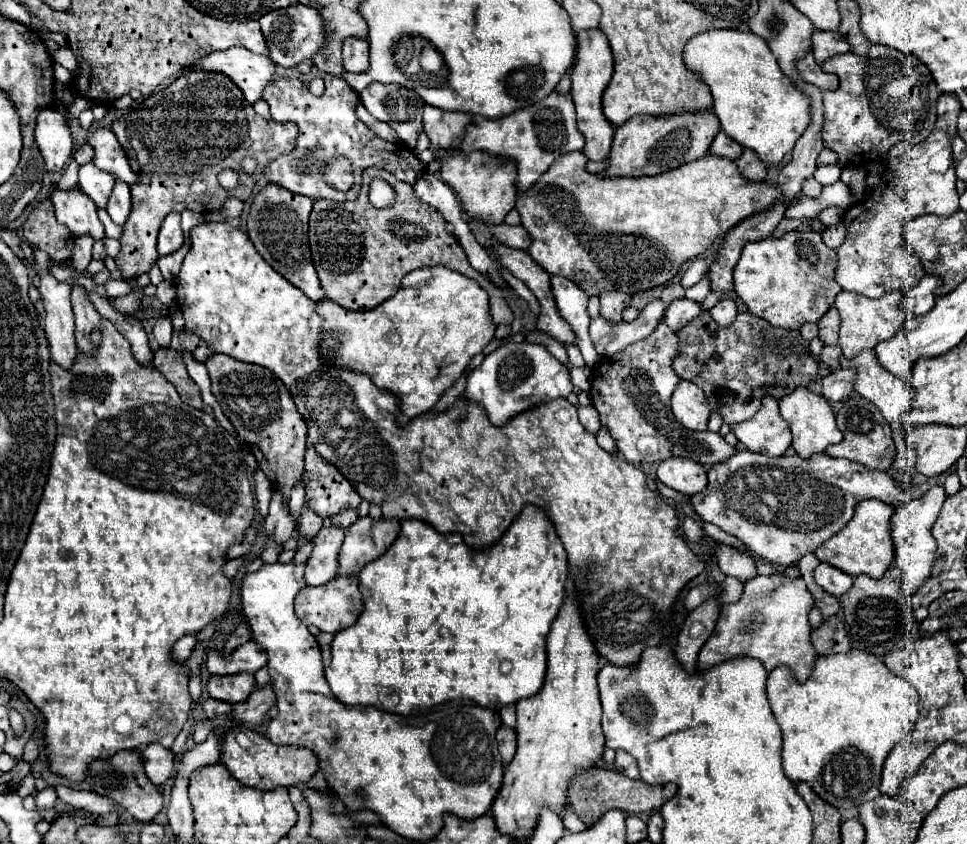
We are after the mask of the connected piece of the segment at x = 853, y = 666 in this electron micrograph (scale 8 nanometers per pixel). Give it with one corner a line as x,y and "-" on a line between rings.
865,650
819,656
807,682
799,682
791,668
777,666
767,678
767,698
783,732
783,770
787,778
793,782
807,782
825,802
839,810
859,806
881,794
879,784
883,762
891,748
913,730
919,716
915,688
905,678
891,674
881,658

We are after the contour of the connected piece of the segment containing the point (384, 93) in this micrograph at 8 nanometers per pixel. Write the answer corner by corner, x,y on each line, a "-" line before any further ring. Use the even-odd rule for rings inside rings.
371,84
359,98
373,118
391,124
401,142
409,148
415,146
415,132
421,128
425,104
413,90
397,84

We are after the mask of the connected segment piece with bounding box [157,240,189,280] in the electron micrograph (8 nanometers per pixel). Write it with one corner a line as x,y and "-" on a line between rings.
185,240
185,244
177,252
173,252
169,256
159,256
157,266
161,268
161,274
163,274
165,280
173,280
175,278
175,274
179,272
179,266
181,266
181,262
183,262
187,252
189,252
189,240

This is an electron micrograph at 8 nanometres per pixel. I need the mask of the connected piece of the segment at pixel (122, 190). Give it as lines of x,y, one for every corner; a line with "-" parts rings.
117,180
115,190
107,202
107,212
115,224
123,226
127,222
129,212
131,212
131,190
125,182

